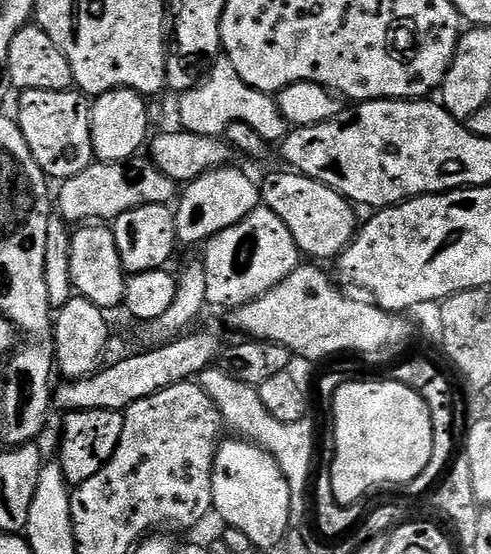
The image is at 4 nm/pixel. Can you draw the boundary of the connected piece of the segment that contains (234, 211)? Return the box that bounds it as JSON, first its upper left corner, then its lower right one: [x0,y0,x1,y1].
[174,164,261,247]

